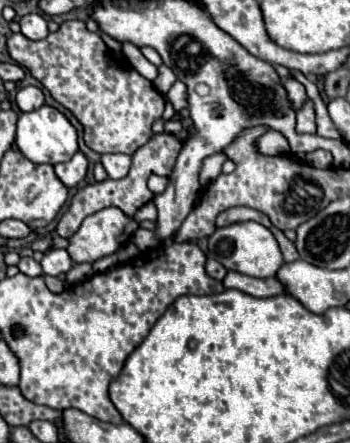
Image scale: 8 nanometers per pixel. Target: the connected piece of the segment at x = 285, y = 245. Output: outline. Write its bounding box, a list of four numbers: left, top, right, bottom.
[270,226,298,262]

